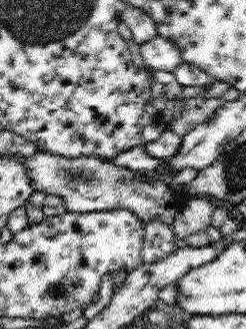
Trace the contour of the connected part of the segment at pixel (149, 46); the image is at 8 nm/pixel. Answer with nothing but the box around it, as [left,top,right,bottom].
[139,37,183,72]

